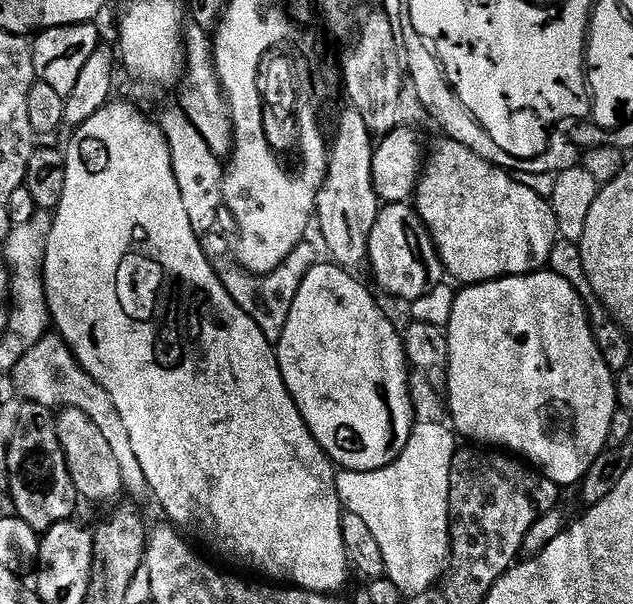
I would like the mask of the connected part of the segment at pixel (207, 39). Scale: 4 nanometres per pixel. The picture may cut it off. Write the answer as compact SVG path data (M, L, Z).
M193 22L185 23L182 28L182 83L179 88L178 105L185 112L186 118L202 134L215 156L227 157L232 150L232 116L228 112L228 101L224 98L212 61L212 37Z

